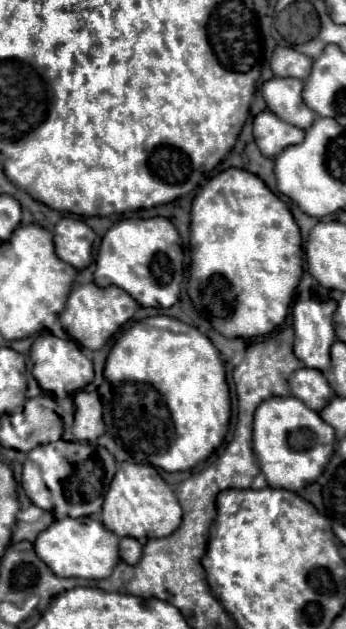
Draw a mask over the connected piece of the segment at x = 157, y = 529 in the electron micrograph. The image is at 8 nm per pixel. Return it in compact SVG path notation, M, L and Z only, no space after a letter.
M119 463L117 473L105 495L101 521L119 537L135 537L137 541L167 537L181 525L181 505L163 477L153 465L143 463Z

